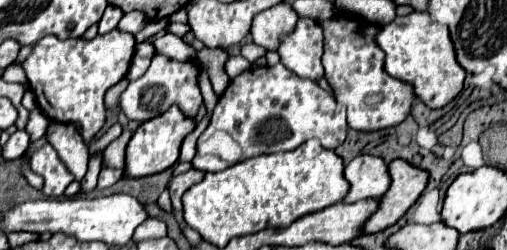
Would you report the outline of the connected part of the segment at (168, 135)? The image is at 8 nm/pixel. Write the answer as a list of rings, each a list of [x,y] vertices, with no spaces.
[[[172,105],[160,117],[154,117],[154,119],[142,123],[136,129],[136,133],[130,139],[128,149],[126,149],[126,177],[148,177],[148,175],[154,175],[154,173],[160,173],[160,171],[172,167],[178,161],[178,153],[180,153],[180,145],[182,145],[184,137],[190,131],[194,131],[194,127],[196,127],[194,119],[184,115],[178,105]]]

